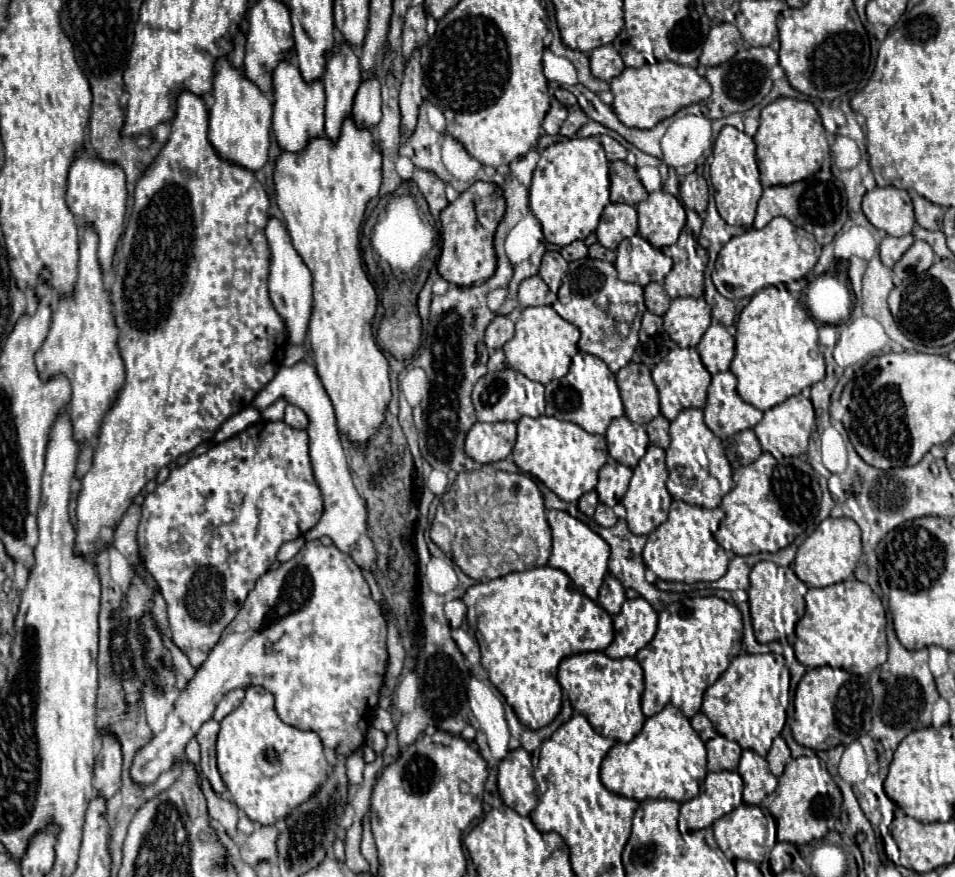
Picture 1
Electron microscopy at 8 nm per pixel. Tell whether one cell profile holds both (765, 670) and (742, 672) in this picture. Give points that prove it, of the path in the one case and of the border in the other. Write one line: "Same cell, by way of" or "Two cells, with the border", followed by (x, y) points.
Same cell, by way of (748, 662), (742, 667)

